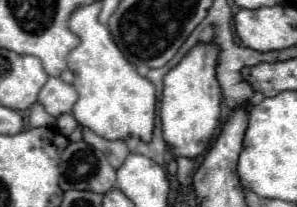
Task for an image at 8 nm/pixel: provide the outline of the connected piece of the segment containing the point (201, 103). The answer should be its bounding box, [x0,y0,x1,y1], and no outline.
[160,44,222,158]

